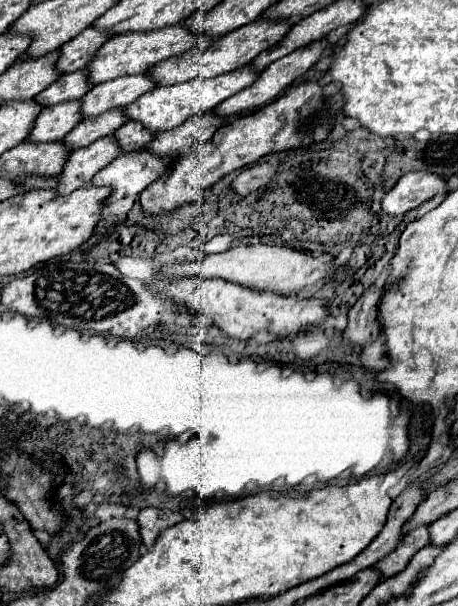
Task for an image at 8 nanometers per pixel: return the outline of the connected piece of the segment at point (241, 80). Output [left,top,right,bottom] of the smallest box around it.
[126,65,260,133]

